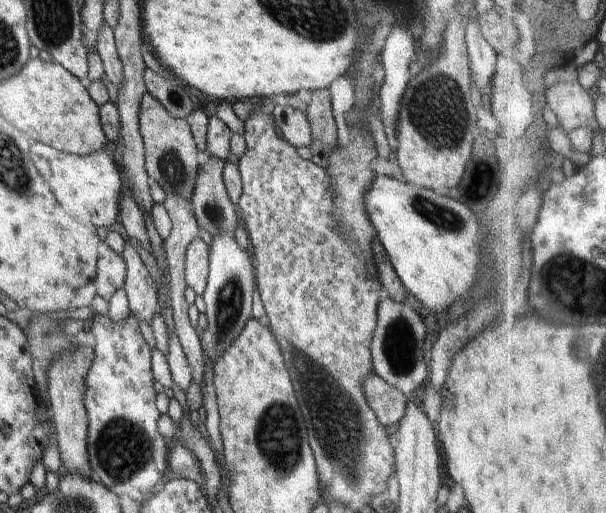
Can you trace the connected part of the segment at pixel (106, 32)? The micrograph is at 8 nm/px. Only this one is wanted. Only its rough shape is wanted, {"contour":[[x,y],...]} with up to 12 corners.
{"contour":[[113,29],[99,31],[96,51],[104,75],[119,89],[124,72]]}

